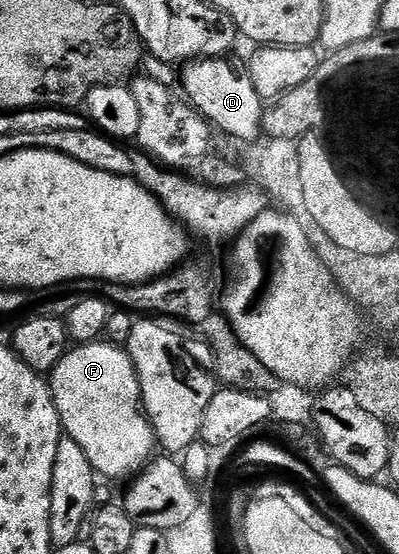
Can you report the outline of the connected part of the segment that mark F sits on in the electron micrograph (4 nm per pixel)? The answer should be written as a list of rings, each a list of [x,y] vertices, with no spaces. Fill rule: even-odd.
[[[109,340],[75,345],[66,351],[60,364],[56,364],[56,368],[50,371],[48,381],[65,437],[80,444],[80,449],[84,451],[84,456],[88,456],[88,464],[92,464],[95,475],[130,480],[142,473],[142,469],[155,457],[156,439],[150,421],[146,418],[146,411],[142,409],[142,393],[136,368],[121,345]]]

